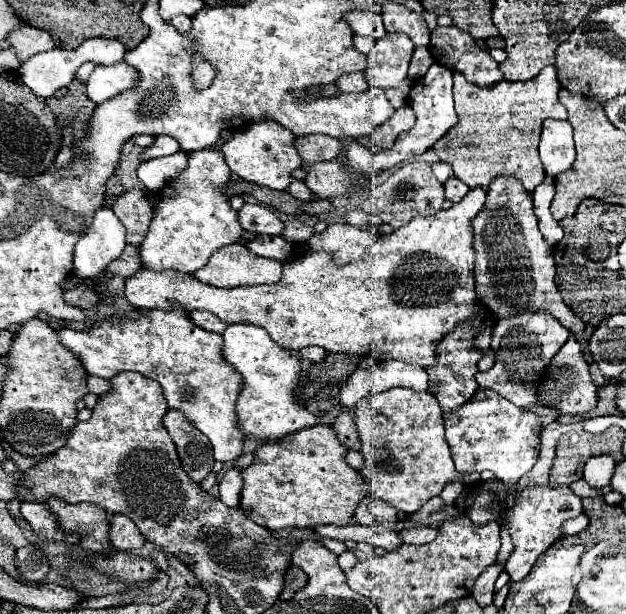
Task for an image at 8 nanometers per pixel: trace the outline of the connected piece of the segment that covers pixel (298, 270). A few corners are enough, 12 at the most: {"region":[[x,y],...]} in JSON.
{"region":[[457,205],[331,267],[215,289],[137,271],[133,307],[205,309],[289,351],[435,363],[475,315],[471,219]]}

